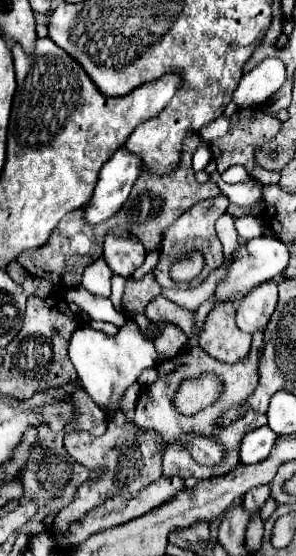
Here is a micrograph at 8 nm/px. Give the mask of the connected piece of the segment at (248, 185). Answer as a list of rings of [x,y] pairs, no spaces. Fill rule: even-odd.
[[[256,179],[242,181],[242,183],[236,183],[236,185],[228,185],[224,181],[218,181],[218,187],[230,199],[232,205],[250,207],[250,205],[262,201],[262,189],[264,189],[264,185],[260,185],[260,181],[256,181]]]

